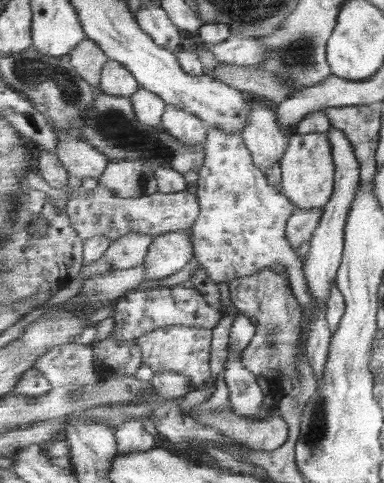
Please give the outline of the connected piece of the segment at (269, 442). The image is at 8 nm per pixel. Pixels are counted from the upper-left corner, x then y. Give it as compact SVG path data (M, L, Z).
M224 367L218 372L216 379L216 390L213 395L207 401L196 406L193 412L190 412L188 419L192 423L215 426L226 436L232 437L234 440L240 442L240 444L252 450L267 450L272 452L273 450L278 450L288 440L290 428L288 428L288 424L284 422L284 418L280 416L278 411L260 418L248 418L236 415L229 401L229 386L224 380Z

